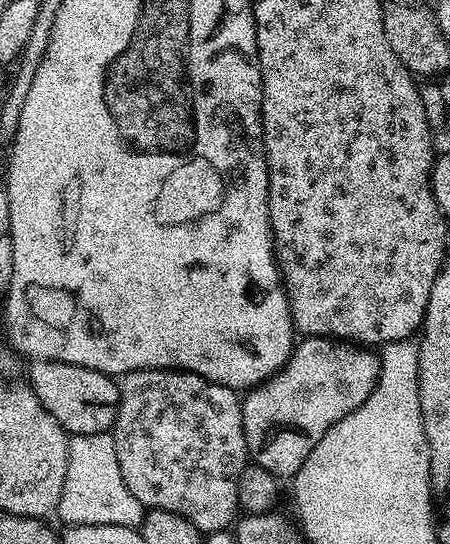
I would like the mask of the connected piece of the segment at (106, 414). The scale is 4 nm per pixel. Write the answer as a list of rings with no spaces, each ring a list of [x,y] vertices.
[[[34,360],[27,384],[43,407],[54,417],[66,434],[91,435],[108,433],[116,419],[120,402],[118,382],[108,373],[79,367],[62,361]]]

